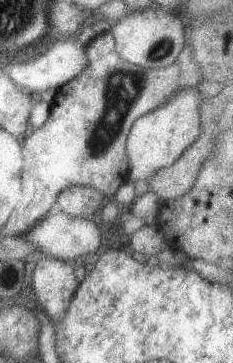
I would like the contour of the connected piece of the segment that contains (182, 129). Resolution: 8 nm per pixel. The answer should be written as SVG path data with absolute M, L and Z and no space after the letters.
M197 87L179 91L159 108L140 116L129 131L126 140L128 157L128 180L150 182L161 169L170 167L181 153L199 136L201 132L200 104L204 99L199 96Z

